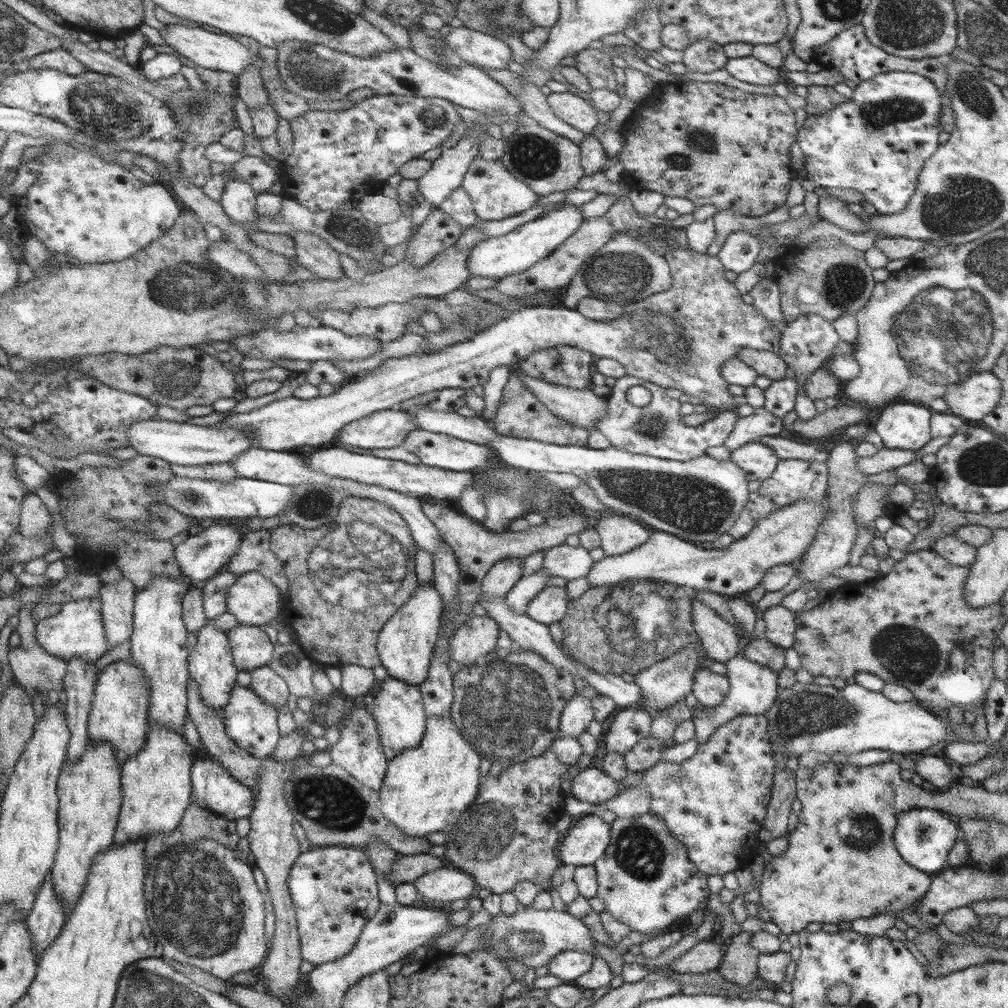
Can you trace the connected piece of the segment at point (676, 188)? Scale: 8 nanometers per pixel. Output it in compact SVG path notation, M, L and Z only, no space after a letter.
M686 80L682 83L675 81L674 84L668 86L660 86L654 94L648 97L648 100L642 101L630 120L624 125L622 129L625 137L624 148L614 156L613 161L607 161L603 166L602 173L604 173L610 166L614 166L617 162L617 157L620 158L624 166L624 173L622 182L631 188L631 191L650 190L662 194L664 197L682 197L694 203L696 208L714 205L719 211L734 211L745 217L760 217L784 206L788 200L788 190L790 190L790 182L792 182L792 172L790 172L790 146L797 138L796 120L794 120L794 112L792 108L786 104L784 97L779 95L759 95L757 93L740 92L740 89L728 88L728 85L714 84L714 82L700 82Z

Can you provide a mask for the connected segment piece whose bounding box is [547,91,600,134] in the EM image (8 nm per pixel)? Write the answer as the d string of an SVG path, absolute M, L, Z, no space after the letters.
M550 93L547 100L558 118L586 134L591 134L600 123L594 106L577 94Z

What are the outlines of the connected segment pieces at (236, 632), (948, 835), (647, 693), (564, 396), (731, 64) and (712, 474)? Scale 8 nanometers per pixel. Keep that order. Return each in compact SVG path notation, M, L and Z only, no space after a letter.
M239 624L227 634L233 650L233 661L239 671L252 673L272 661L275 646L260 627Z
M912 809L900 814L893 841L896 843L902 858L910 863L910 866L917 867L919 871L925 871L929 874L929 872L942 870L942 866L946 864L946 856L949 856L953 850L952 838L956 844L958 828L946 816L942 816L938 810Z
M690 644L686 649L680 651L680 655L673 655L666 661L658 662L657 665L642 670L636 675L635 681L635 684L642 689L642 695L644 695L644 703L640 703L638 707L649 711L650 714L658 714L679 702L683 702L685 697L693 692L694 673L702 668L701 661L704 658L705 652L702 645Z
M518 373L521 383L558 418L577 424L586 430L594 430L597 420L605 413L606 399L598 396L592 388L577 389L562 386L560 383L550 383L541 378L534 378L526 373Z
M752 55L728 59L725 68L734 78L748 84L772 86L778 82L787 82L783 78L782 70L770 68L769 64L760 62Z
M423 406L404 411L417 420L422 430L492 447L498 461L510 467L575 474L585 480L608 508L638 520L652 531L677 535L686 543L717 544L717 539L728 533L739 520L749 500L747 476L731 460L715 460L706 455L678 462L632 454L612 446L602 450L588 446L560 446L504 436L480 416L464 417L456 412L430 410Z

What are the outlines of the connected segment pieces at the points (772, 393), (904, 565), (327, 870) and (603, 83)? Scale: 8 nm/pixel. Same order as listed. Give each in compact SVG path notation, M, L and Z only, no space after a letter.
M784 377L773 383L764 391L765 405L768 412L781 419L795 410L795 400L799 391L799 382L794 377Z
M926 549L916 552L907 552L903 560L897 561L890 572L881 575L879 578L868 580L864 583L846 582L836 589L830 590L828 598L823 603L815 606L810 611L802 613L797 612L797 632L796 641L792 648L798 652L801 660L801 668L804 668L813 677L824 676L831 680L842 678L848 680L854 679L854 676L860 672L870 672L882 678L887 684L896 684L910 690L914 696L914 700L928 702L928 705L940 709L952 709L954 707L965 710L976 710L980 705L985 705L986 694L989 693L992 683L994 683L994 668L992 668L992 656L994 656L994 648L996 648L996 638L1005 627L1005 616L1003 615L1003 603L984 605L975 609L971 607L965 598L965 585L971 570L965 566L958 566L946 560L934 550Z
M336 845L330 848L311 847L294 861L293 868L289 872L288 883L293 902L296 904L301 954L308 962L320 965L346 956L355 948L363 929L381 908L378 886L376 886L378 878L372 870L373 864L370 864L370 861L364 852L356 848L338 848Z
M594 43L589 48L579 51L572 56L575 58L575 67L588 79L593 89L616 90L616 75L612 71L611 56L618 54L615 47L602 47Z

